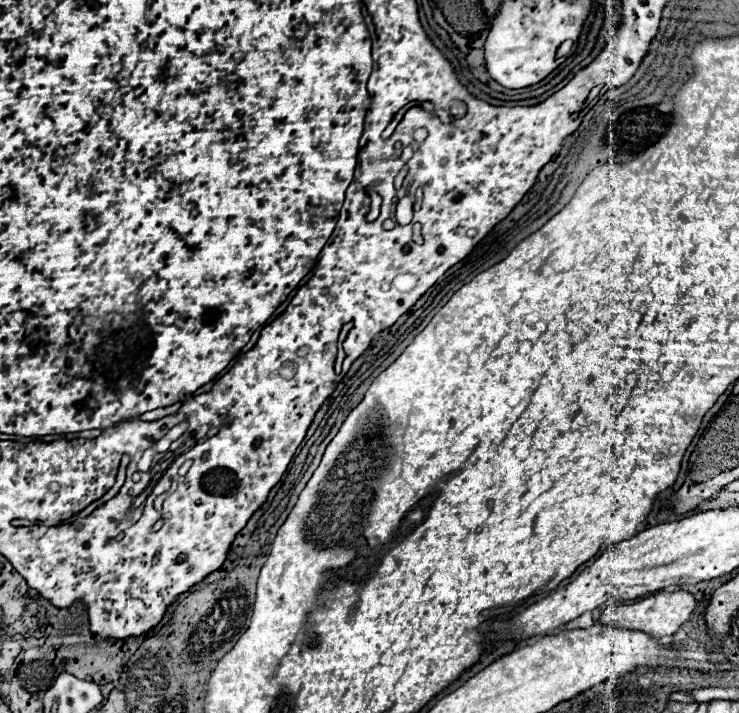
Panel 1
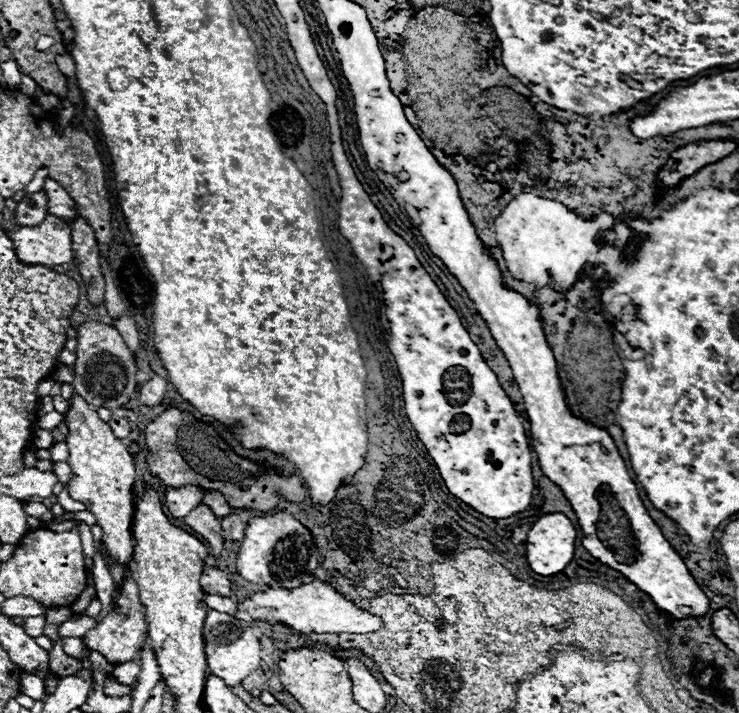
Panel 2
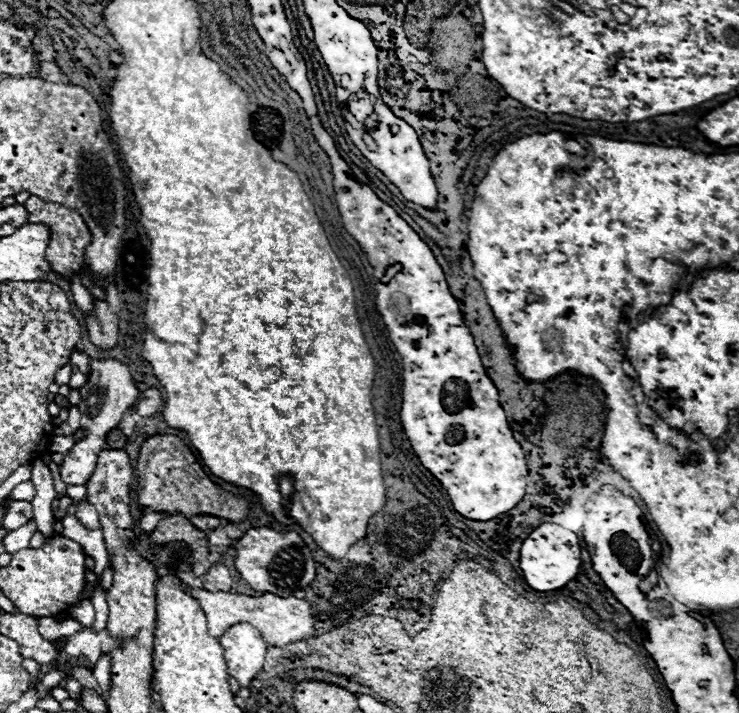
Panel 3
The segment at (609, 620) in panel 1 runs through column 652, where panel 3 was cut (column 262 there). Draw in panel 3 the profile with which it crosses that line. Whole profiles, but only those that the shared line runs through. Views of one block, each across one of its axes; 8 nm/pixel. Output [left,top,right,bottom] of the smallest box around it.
[186,586,316,646]

